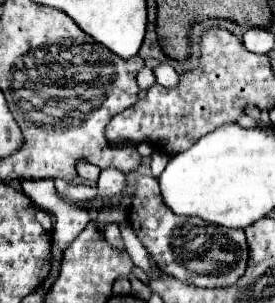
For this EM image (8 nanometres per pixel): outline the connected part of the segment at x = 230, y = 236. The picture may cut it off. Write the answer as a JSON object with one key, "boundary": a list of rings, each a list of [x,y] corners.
{"boundary":[[[141,177],[137,181],[135,199],[129,209],[129,225],[157,267],[179,281],[197,287],[225,287],[235,283],[247,267],[249,247],[243,231],[211,225],[199,217],[175,215],[163,203],[159,181],[155,177]]]}

